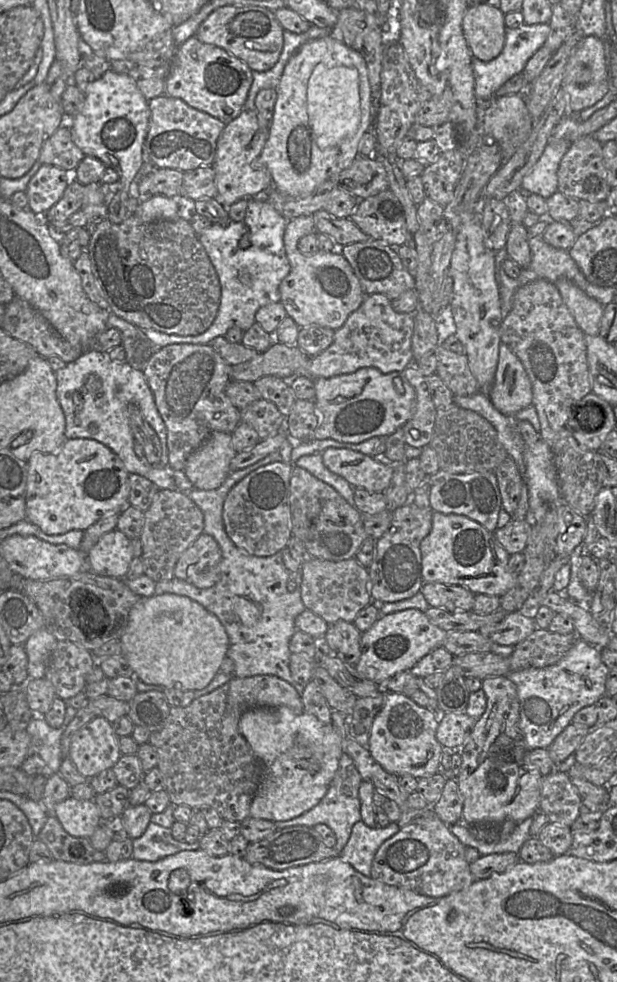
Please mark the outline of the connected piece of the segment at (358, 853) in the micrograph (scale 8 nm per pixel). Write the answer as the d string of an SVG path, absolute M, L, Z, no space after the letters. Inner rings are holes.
M360 820L352 827L349 840L339 857L343 862L352 865L356 871L370 877L377 849L399 830L397 822L392 822L384 828L371 828Z

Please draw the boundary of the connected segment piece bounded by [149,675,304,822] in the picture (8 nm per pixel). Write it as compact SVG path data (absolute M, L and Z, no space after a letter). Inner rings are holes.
M256 675L245 678L239 678L234 676L227 683L215 689L211 693L195 698L191 702L191 704L188 705L187 707L171 707L170 714L163 728L157 732L151 732L149 739L149 743L156 749L156 752L158 754L157 768L163 775L164 789L166 790L170 797L170 803L174 806L178 805L188 806L193 810L201 810L202 808L205 807L211 807L215 809L223 819L235 822L241 822L245 818L249 817L250 806L261 781L261 763L257 756L255 755L255 753L253 752L253 750L251 749L251 747L249 746L248 742L240 733L239 720L242 714L249 709L276 708L280 706L289 707L296 714L304 712L304 706L301 695L290 683L273 675Z

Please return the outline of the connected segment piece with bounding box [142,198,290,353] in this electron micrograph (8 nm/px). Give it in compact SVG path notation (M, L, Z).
M243 198L243 199L248 199L248 206L247 206L247 210L246 210L246 215L242 221L239 221L239 222L231 221L225 227L212 224L210 228L206 229L200 235L198 235L198 240L204 247L205 252L207 253L209 259L217 273L220 287L221 287L220 305L219 305L219 309L218 309L217 315L216 315L213 323L204 333L199 334L197 336L179 336L179 335L174 335L174 334L162 333L162 332L156 331L154 329L143 329L142 331L145 334L146 338L148 339L148 341L151 345L151 353L152 353L153 349L155 349L155 348L162 348L162 347L165 347L165 346L171 345L171 344L209 344L216 337L224 336L225 333L228 331L228 329L230 329L232 327L237 327L237 328L241 329L243 332L245 332L255 323L255 314L260 307L265 306L267 304L273 304L273 303L280 302L279 285L280 285L281 281L288 275L288 273L290 271L290 264L289 264L289 261L286 256L286 252L284 249L284 242L283 242L284 231L285 231L286 225L287 225L287 220L283 216L281 216L268 201L258 200L255 198Z

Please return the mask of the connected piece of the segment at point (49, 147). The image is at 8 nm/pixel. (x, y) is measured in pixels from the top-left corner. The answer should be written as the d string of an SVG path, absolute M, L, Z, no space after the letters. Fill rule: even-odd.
M62 125L44 142L38 160L74 172L85 156L75 145L71 129Z

